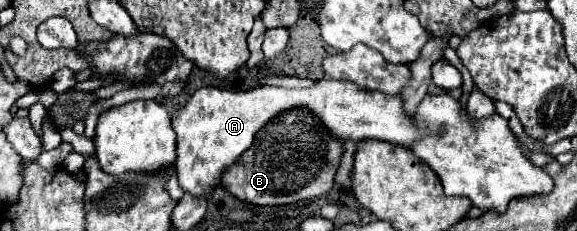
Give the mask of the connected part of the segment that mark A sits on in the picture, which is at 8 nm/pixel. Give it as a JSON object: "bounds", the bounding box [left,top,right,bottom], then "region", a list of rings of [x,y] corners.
{"bounds":[172,79,418,197],"region":[[[320,79],[308,89],[282,89],[282,87],[256,87],[252,91],[228,91],[228,89],[218,89],[218,87],[204,87],[198,89],[190,101],[180,107],[172,115],[172,127],[178,135],[178,145],[176,145],[176,173],[178,173],[178,183],[186,193],[192,193],[196,197],[210,197],[214,189],[220,183],[222,171],[238,161],[238,157],[252,145],[252,139],[256,133],[266,125],[266,121],[274,119],[282,111],[290,109],[310,109],[322,125],[326,125],[326,131],[332,137],[338,137],[342,141],[364,141],[364,139],[378,139],[378,141],[388,141],[388,143],[404,143],[408,147],[412,141],[418,139],[418,131],[414,127],[414,117],[408,117],[402,109],[402,101],[398,95],[388,95],[388,93],[378,93],[370,89],[362,89],[354,85],[352,81],[334,81],[334,79]]]}

